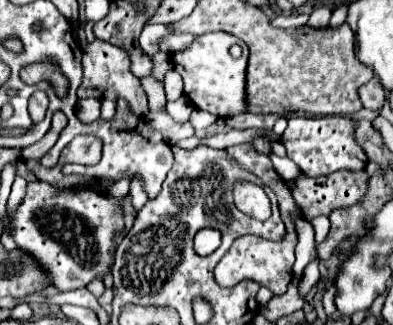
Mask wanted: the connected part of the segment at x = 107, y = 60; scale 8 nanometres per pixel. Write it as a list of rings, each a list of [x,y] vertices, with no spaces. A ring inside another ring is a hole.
[[[96,38],[92,44],[88,44],[83,49],[82,56],[83,80],[82,86],[78,88],[78,98],[126,98],[132,106],[132,110],[138,116],[146,116],[148,114],[148,96],[144,94],[144,90],[140,88],[138,78],[130,72],[130,58],[128,52],[122,50],[118,46],[110,42]]]

